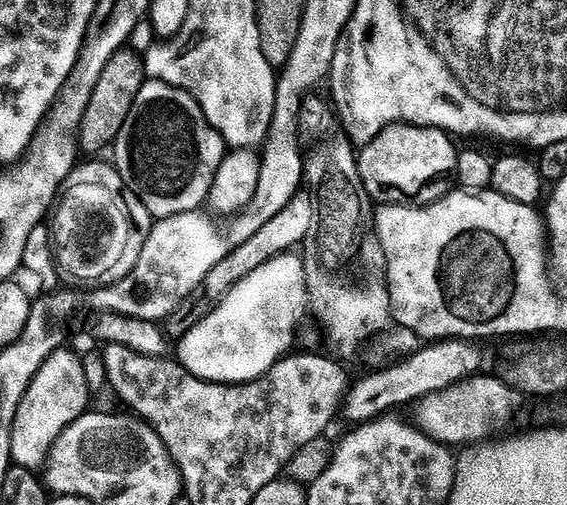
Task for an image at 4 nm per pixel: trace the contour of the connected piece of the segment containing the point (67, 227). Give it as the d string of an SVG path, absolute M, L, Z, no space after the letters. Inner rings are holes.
M95 183L72 185L62 194L51 222L52 249L55 250L59 278L64 284L75 285L71 287L91 285L103 277L106 284L114 284L125 278L129 272L128 263L135 257L134 250L131 251L129 221L107 188ZM86 251L95 255L86 258L83 256Z

